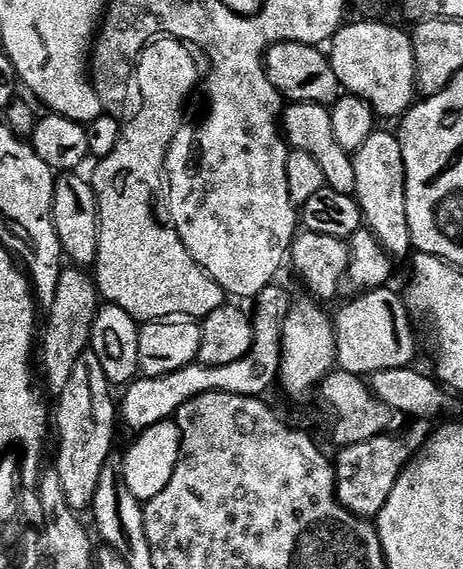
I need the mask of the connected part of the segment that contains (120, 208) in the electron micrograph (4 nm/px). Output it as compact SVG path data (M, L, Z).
M159 42L159 46L151 46L151 50L143 54L143 66L137 66L137 69L140 108L133 117L126 119L113 152L94 163L95 175L89 178L99 205L99 251L93 267L95 285L104 303L123 308L139 324L175 320L180 316L187 320L202 320L225 304L223 290L198 266L193 256L189 256L175 229L167 224L162 226L155 219L155 210L151 207L151 186L159 182L159 169L163 166L167 145L179 130L187 97L201 80L197 76L197 67L191 66L188 50L176 46L175 42Z

